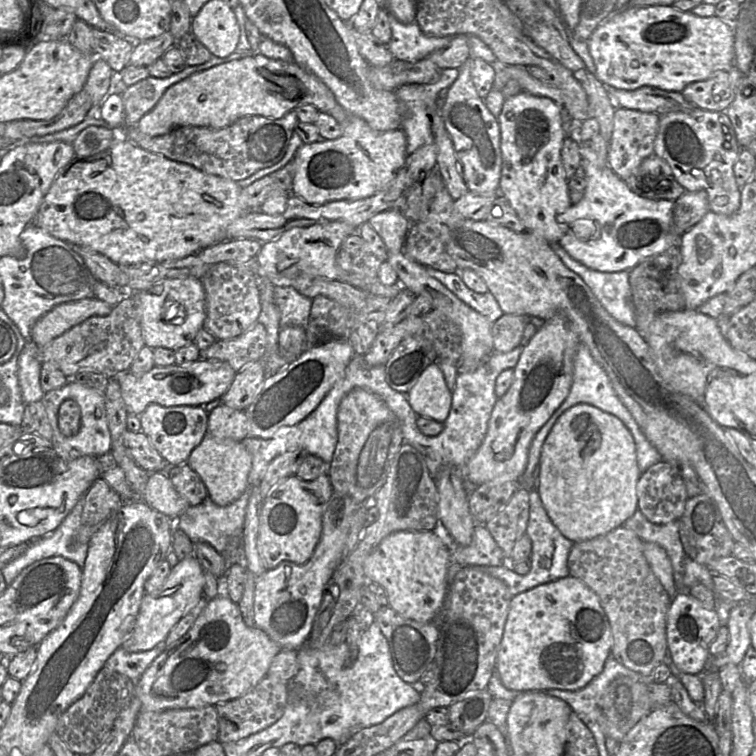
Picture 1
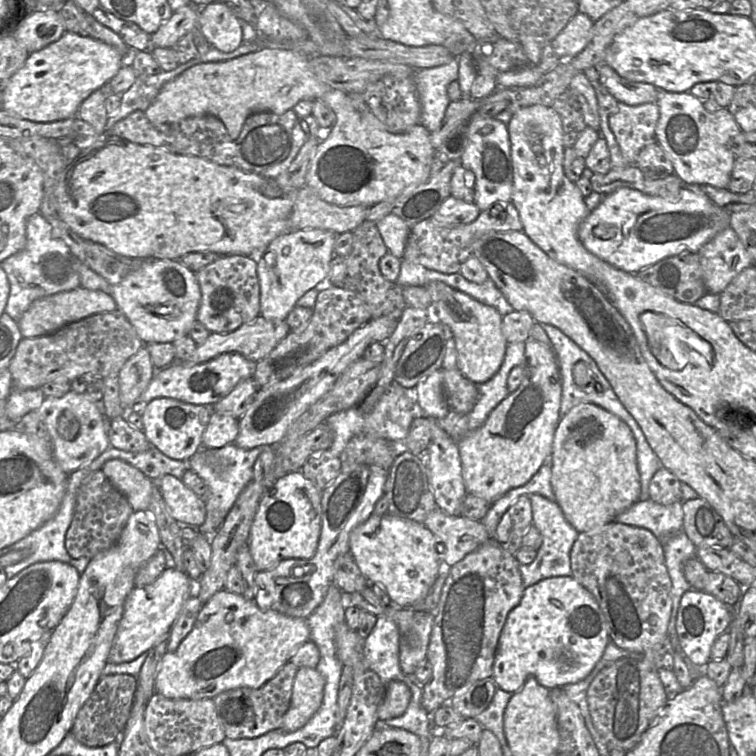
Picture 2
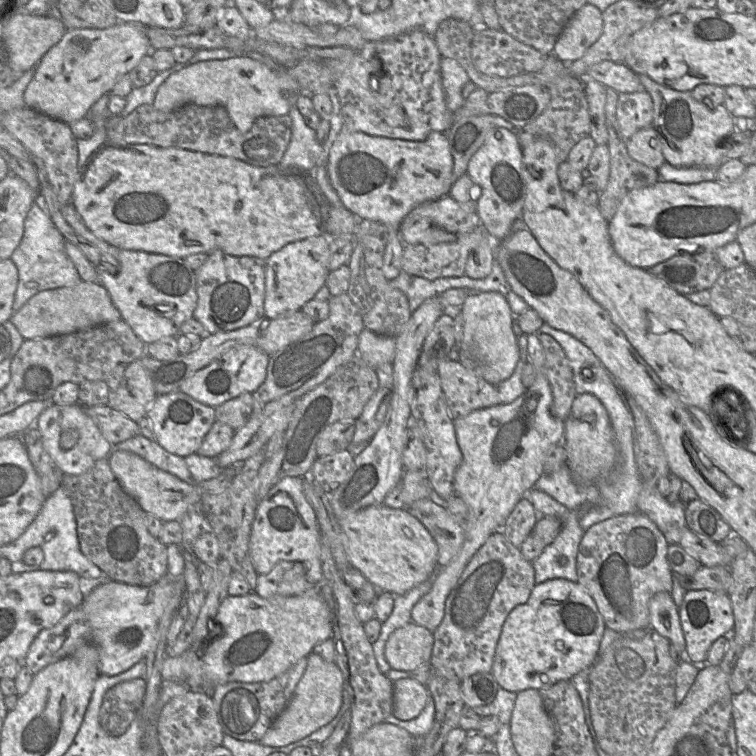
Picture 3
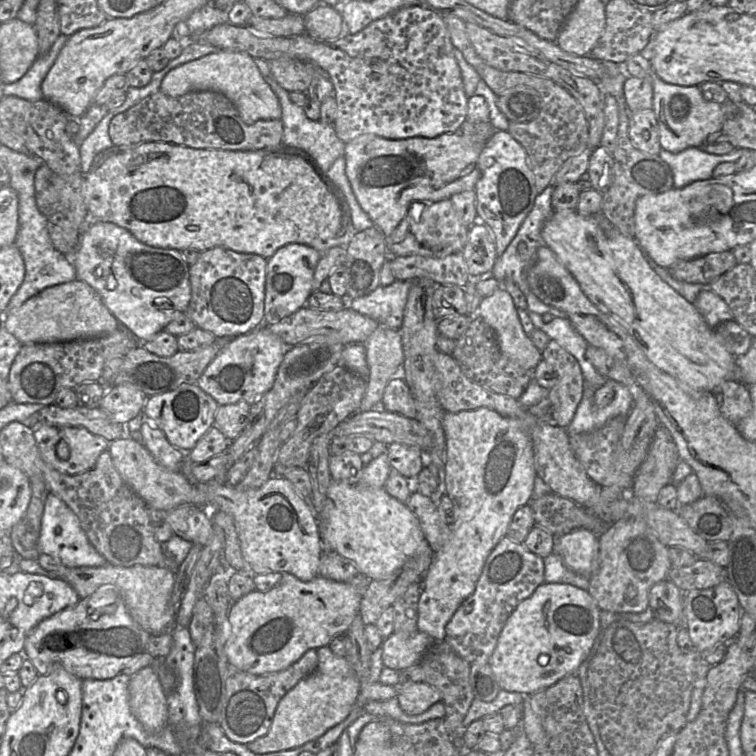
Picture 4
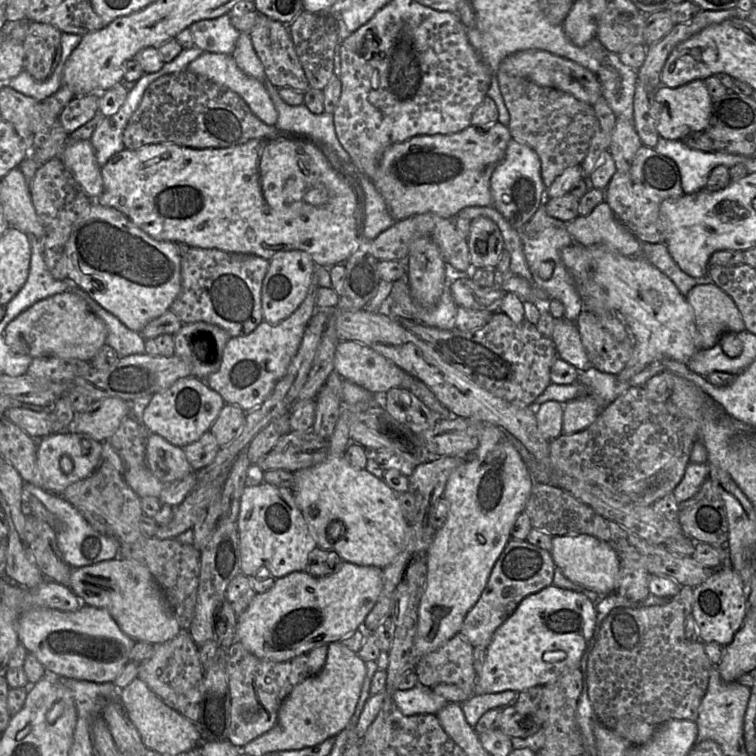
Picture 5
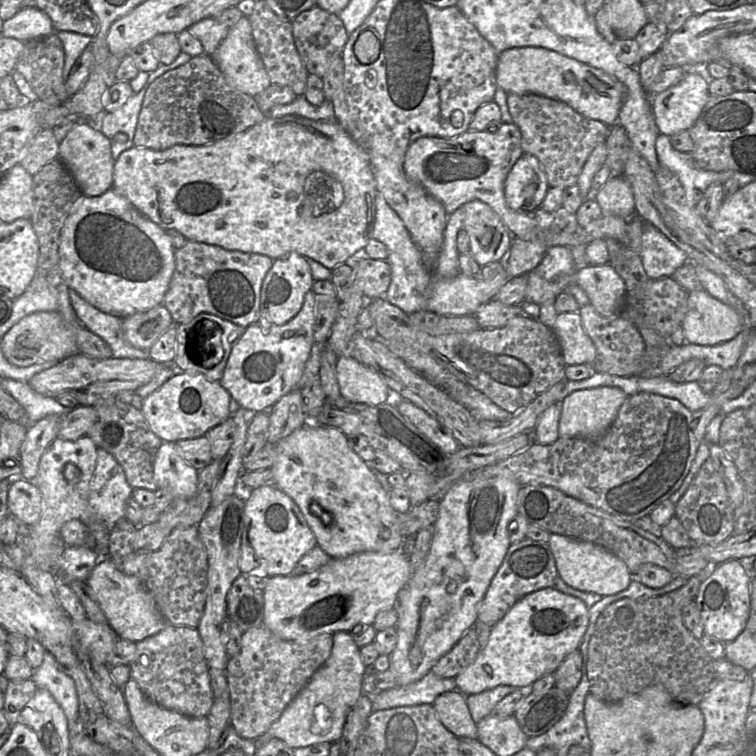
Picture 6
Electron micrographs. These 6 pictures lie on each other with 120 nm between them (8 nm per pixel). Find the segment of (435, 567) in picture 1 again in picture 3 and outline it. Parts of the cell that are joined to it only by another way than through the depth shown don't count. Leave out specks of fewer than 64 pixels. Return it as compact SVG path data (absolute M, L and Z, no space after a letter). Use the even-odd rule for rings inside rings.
M373 505L341 519L339 524L348 541L350 565L359 570L378 591L403 595L427 580L434 568L439 566L435 540L409 510Z

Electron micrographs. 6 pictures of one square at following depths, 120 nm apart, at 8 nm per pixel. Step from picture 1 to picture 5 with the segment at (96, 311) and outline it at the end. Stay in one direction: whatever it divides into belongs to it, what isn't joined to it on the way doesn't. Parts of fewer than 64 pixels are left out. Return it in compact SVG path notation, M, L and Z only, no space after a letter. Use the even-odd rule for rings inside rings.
M71 290L42 299L8 323L4 340L12 352L36 357L57 357L91 361L106 343L105 323Z

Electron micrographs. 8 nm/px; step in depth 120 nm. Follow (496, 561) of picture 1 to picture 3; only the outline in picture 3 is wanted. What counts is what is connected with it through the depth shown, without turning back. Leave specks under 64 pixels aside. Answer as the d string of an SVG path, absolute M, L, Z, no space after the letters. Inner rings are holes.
M420 499L415 501L409 508L403 508L406 510L409 510L409 513L416 517L424 526L425 528L429 531L433 539L435 540L438 551L437 551L437 563L439 566L446 566L449 564L449 562L453 559L454 556L457 555L459 552L463 540L464 540L464 528L463 524L457 521L449 512L448 510L440 506L438 504L433 503L430 499Z

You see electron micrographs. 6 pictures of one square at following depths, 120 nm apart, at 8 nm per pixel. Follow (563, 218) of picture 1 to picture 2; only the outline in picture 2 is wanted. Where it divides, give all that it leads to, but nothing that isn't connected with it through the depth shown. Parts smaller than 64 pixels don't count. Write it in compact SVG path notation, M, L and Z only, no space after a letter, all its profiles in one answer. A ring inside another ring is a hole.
M619 188L603 196L600 204L580 223L578 237L583 246L610 265L627 273L641 270L683 252L696 253L719 232L730 226L730 213L714 204L700 189L681 189L676 198L650 196L632 188Z

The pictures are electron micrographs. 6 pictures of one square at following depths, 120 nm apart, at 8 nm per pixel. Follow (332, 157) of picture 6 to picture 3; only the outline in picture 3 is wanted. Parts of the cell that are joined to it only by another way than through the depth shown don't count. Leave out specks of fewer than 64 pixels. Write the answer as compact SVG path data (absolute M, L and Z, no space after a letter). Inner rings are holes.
M109 141L99 146L79 166L73 187L71 203L76 208L89 230L112 246L126 249L157 253L171 257L185 258L193 253L210 254L221 250L232 256L251 256L267 259L272 253L288 243L303 240L312 236L321 235L323 221L323 203L325 197L314 179L312 170L303 170L298 167L282 167L271 165L257 167L232 157L208 154L178 147L161 147L150 144L117 145Z

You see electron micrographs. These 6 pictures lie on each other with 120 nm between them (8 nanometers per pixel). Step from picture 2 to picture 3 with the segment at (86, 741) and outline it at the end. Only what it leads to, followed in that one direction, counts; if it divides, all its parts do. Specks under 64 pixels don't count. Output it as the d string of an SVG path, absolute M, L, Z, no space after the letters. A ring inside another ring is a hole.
M143 678L121 682L105 694L99 712L99 722L113 737L126 732L141 708L146 683Z

